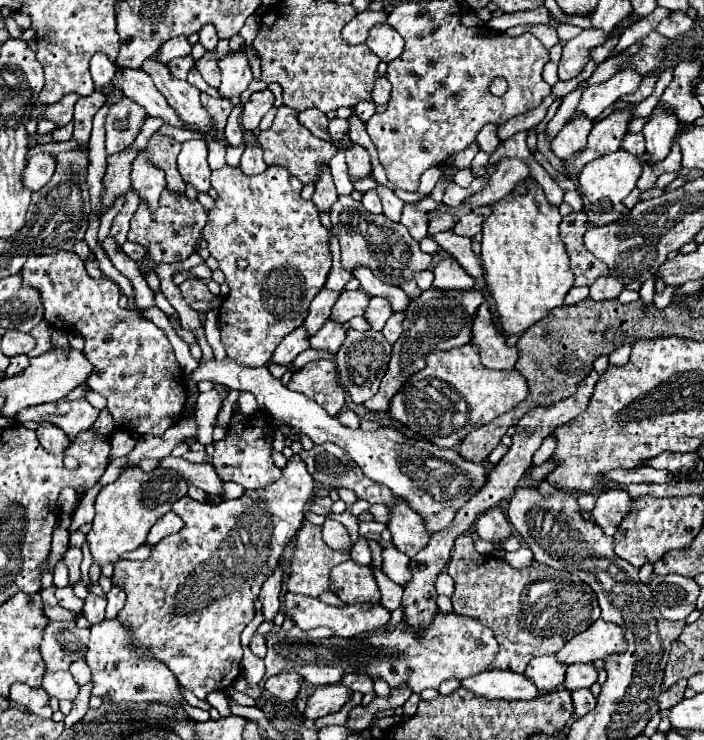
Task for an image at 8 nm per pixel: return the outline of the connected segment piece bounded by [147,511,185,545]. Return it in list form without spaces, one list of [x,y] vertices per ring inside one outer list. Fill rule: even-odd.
[[[169,511],[167,515],[163,515],[163,519],[159,519],[159,523],[153,525],[153,529],[149,531],[147,543],[149,543],[149,545],[155,545],[155,543],[159,543],[163,537],[173,535],[173,533],[179,533],[183,527],[185,527],[183,519],[181,519],[177,513]]]

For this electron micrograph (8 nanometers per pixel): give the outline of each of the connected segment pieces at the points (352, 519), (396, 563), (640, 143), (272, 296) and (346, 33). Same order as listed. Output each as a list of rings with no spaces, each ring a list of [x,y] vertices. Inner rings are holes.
[[[343,511],[341,515],[331,513],[329,517],[335,519],[335,521],[341,521],[341,523],[347,527],[347,531],[349,531],[349,535],[351,535],[351,545],[355,545],[357,539],[359,539],[359,519],[357,519],[355,515],[351,515],[349,511]]]
[[[389,547],[389,549],[383,551],[383,567],[381,569],[395,583],[405,585],[411,579],[411,573],[409,573],[409,567],[407,565],[409,565],[409,559],[399,549]]]
[[[629,133],[629,135],[625,135],[621,149],[627,151],[627,153],[631,153],[631,155],[641,155],[645,151],[645,139],[643,139],[643,135],[641,133]]]
[[[225,165],[223,169],[213,171],[211,185],[219,193],[219,199],[209,211],[201,237],[207,241],[211,257],[219,261],[219,269],[229,285],[229,295],[219,307],[221,341],[227,349],[227,355],[237,363],[243,363],[245,367],[261,367],[267,365],[271,353],[283,341],[283,337],[303,325],[313,297],[323,289],[333,261],[329,251],[329,231],[321,225],[317,207],[311,201],[301,199],[299,193],[303,183],[285,167],[271,165],[261,175],[247,177],[241,173],[241,169]],[[239,259],[247,259],[249,265],[245,269],[237,269]]]
[[[363,11],[363,13],[357,13],[355,19],[351,19],[351,23],[347,23],[341,31],[343,35],[343,41],[349,43],[349,45],[357,45],[357,43],[363,43],[369,35],[369,29],[375,25],[375,23],[381,23],[387,19],[387,13],[385,11]]]

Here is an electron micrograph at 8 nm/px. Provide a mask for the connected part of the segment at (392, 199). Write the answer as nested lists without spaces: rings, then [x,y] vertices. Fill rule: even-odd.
[[[377,183],[377,189],[375,189],[375,191],[377,191],[377,195],[379,195],[381,203],[383,203],[383,213],[385,213],[391,221],[399,221],[405,203],[393,193],[393,189],[389,189],[389,187],[381,185],[381,183]]]

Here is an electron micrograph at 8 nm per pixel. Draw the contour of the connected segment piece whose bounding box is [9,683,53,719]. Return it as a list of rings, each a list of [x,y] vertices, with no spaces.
[[[13,683],[9,699],[23,705],[29,713],[39,715],[43,719],[51,719],[51,715],[53,715],[51,707],[49,707],[49,695],[43,689],[33,689],[23,683]]]

